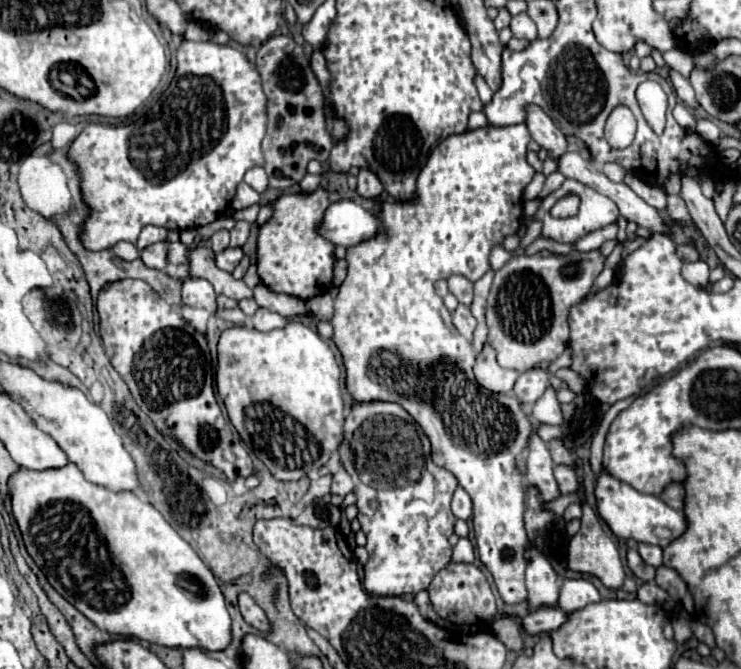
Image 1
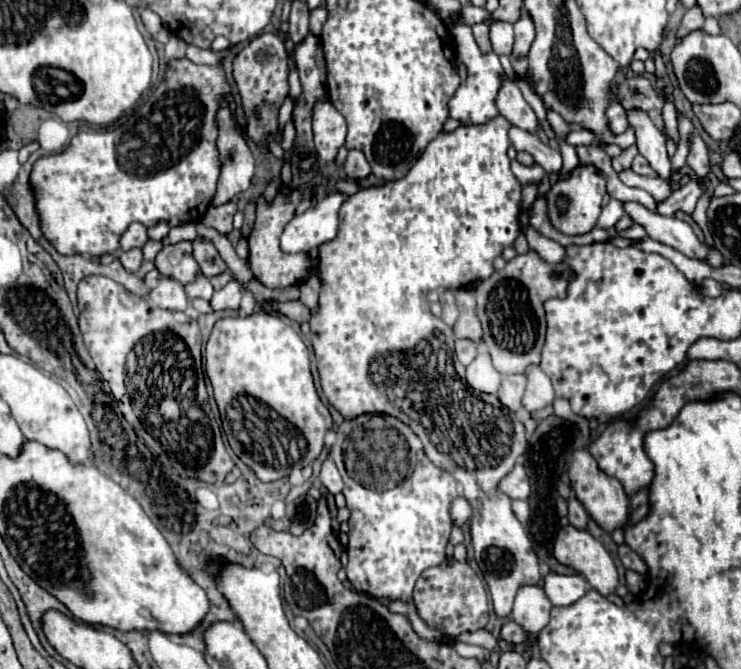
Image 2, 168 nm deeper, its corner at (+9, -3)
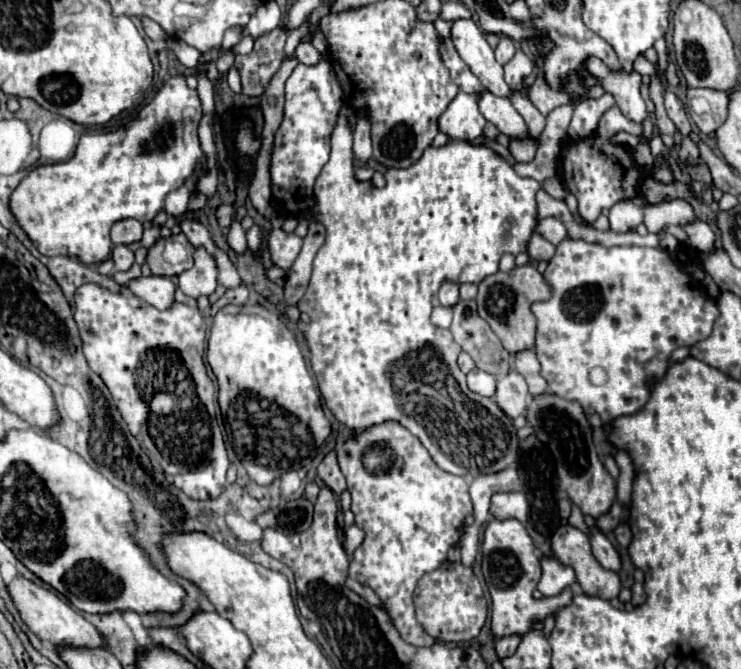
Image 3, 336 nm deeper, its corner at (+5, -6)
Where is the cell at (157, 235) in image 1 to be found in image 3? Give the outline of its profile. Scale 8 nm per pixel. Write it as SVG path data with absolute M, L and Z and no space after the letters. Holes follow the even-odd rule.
M126 218L126 220L118 220L112 230L110 230L112 242L114 244L130 244L130 242L138 242L142 238L142 224L138 220Z

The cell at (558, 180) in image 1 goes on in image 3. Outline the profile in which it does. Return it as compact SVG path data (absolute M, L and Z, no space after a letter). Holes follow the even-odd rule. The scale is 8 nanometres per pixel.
M692 222L684 226L688 240L686 244L692 246L694 250L702 252L702 254L712 254L714 252L714 232L706 222Z

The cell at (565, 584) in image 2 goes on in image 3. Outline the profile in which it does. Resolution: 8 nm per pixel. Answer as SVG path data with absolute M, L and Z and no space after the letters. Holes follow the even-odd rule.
M544 556L540 560L542 564L542 578L538 582L538 590L544 596L556 596L560 594L566 586L572 586L576 582L576 574L570 566L562 564L554 556Z

